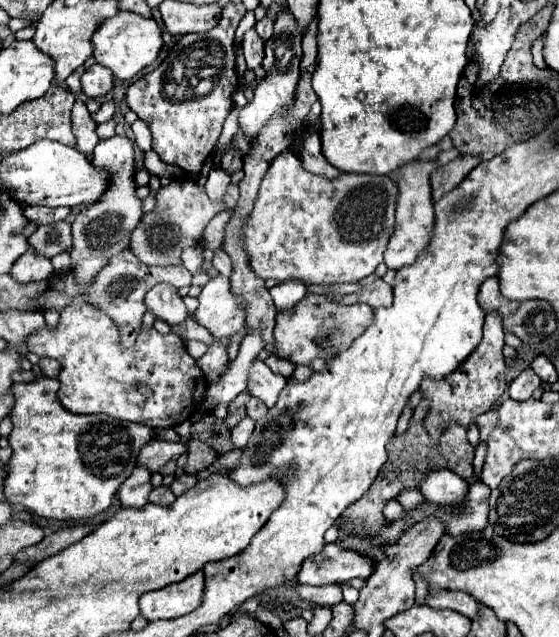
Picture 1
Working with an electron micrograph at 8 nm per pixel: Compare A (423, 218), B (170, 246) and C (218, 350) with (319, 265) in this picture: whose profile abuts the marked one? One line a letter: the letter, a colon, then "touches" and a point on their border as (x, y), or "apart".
A: touches (395, 220)
B: apart
C: apart

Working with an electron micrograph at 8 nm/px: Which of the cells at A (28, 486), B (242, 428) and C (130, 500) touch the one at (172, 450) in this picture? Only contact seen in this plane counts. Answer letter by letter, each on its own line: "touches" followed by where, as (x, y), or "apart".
A: touches (141, 448)
B: apart
C: touches (146, 468)

